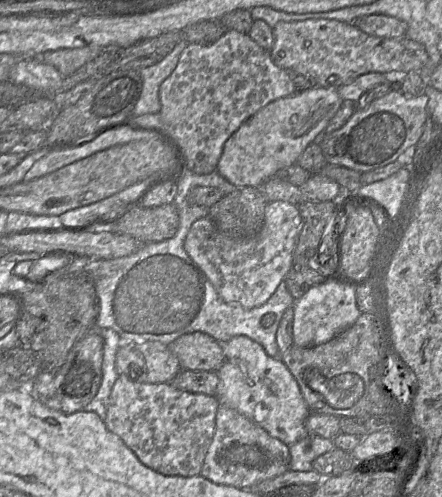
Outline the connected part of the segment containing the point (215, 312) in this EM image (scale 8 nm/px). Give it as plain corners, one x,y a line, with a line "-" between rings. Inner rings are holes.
181,163
176,178
178,189
173,205
179,226
171,238
142,244
136,252
121,258
73,258
65,268
52,272
42,281
32,282
50,284
68,274
85,273
94,284
98,300
95,327
115,332
122,344
159,342
168,346
182,335
194,332
206,334
223,344
243,335
259,343
270,357
281,359
276,333
284,312
295,301
284,280
263,305
247,309
238,303
225,302
184,250
184,240
191,225
208,216
214,204
238,188
217,171
197,175
184,169

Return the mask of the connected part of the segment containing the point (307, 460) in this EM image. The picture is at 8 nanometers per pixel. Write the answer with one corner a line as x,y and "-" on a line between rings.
307,435
290,446
289,470
311,471
313,461
334,448
333,439

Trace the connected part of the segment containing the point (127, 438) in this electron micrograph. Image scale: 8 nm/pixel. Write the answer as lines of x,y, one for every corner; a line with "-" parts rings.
118,375
103,422
145,466
167,476
193,477
200,475
211,445
219,406
216,396
179,391
170,383
133,382

